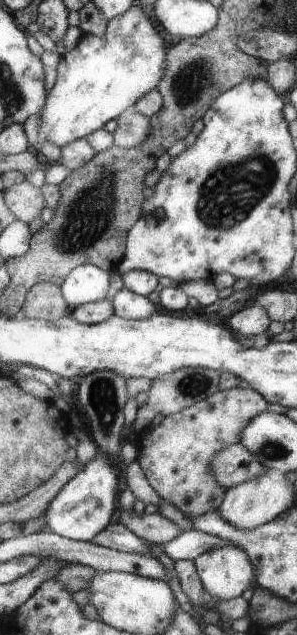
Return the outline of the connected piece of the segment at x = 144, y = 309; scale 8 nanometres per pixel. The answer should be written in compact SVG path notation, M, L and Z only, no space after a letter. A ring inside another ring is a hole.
M127 286L109 298L113 301L116 313L123 318L143 320L157 314L157 306L147 296L133 292Z

